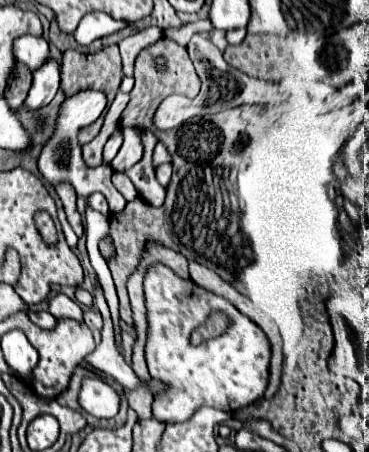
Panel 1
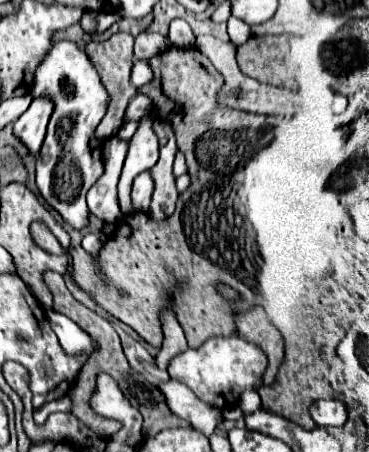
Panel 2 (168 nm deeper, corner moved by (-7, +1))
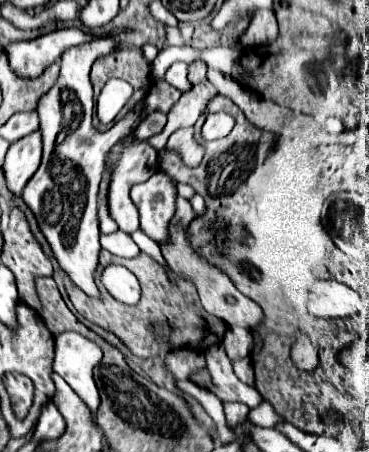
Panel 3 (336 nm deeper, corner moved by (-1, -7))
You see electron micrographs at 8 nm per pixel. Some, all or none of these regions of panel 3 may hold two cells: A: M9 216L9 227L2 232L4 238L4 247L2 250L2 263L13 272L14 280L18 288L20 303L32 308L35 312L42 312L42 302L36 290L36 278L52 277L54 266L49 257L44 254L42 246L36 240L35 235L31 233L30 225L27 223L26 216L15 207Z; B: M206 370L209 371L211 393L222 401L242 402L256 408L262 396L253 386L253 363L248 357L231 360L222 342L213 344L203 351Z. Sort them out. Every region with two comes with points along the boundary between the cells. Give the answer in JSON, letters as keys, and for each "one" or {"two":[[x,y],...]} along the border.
{"A":"one","B":{"two":[[232,362],[231,367],[234,373],[242,381],[252,386]]}}

